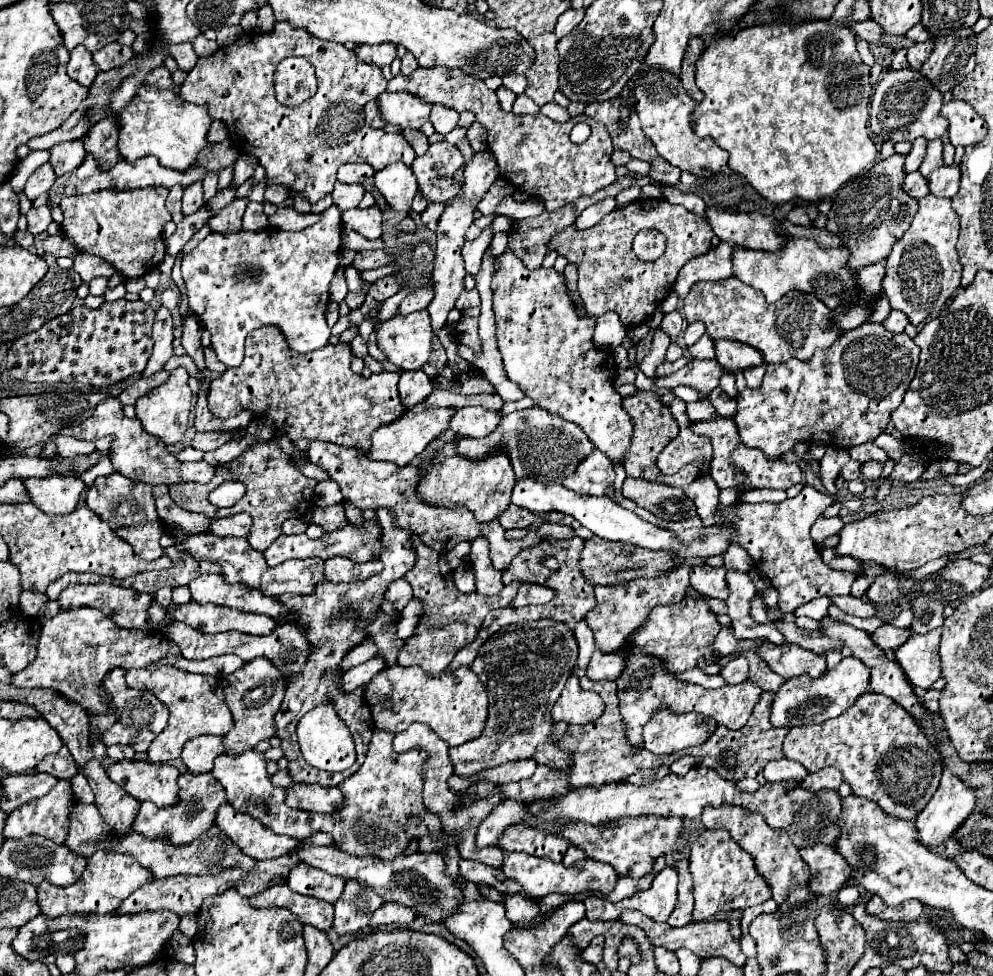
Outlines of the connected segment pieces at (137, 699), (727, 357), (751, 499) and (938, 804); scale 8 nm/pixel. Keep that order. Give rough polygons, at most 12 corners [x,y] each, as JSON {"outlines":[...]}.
{"outlines":[[[125,669],[103,685],[117,705],[107,747],[145,753],[165,729],[169,711],[151,693],[129,689]],[[715,341],[715,359],[731,371],[763,365],[753,347]],[[753,489],[741,495],[745,503],[781,503],[785,491]],[[943,769],[933,799],[917,815],[917,841],[945,843],[975,807],[969,789]]]}

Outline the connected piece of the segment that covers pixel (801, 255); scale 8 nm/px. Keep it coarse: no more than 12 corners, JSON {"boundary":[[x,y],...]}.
{"boundary":[[789,237],[733,247],[733,275],[769,303],[797,289],[829,309],[853,301],[845,247]]}

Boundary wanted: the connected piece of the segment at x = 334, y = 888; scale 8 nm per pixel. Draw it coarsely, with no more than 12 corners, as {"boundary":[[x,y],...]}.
{"boundary":[[299,863],[287,885],[295,893],[329,901],[345,879]]}

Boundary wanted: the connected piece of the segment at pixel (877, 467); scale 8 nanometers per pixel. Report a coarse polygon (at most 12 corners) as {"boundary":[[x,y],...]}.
{"boundary":[[877,461],[861,465],[861,473],[869,481],[881,477],[883,465]]}

